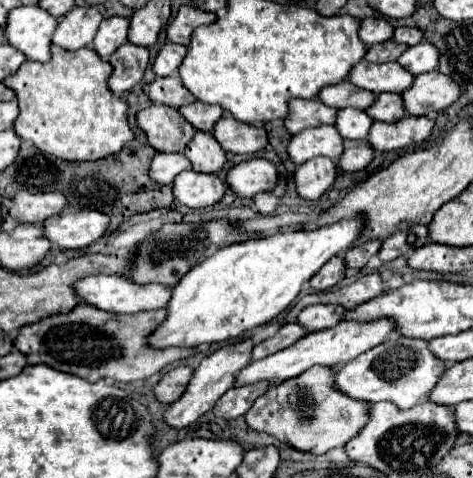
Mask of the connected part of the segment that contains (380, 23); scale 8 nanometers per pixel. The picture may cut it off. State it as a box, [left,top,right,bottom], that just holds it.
[359,18,393,46]

